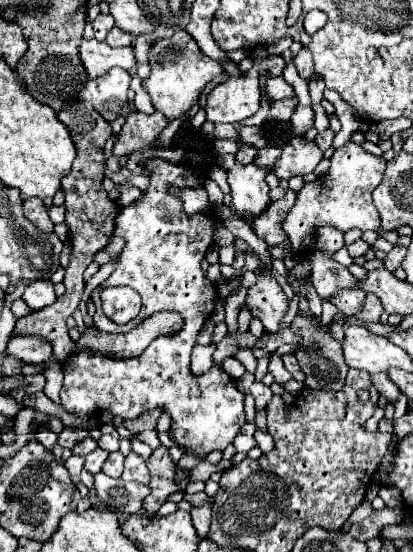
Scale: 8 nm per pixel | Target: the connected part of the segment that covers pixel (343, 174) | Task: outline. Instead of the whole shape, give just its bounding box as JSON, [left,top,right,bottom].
[283,143,387,253]

